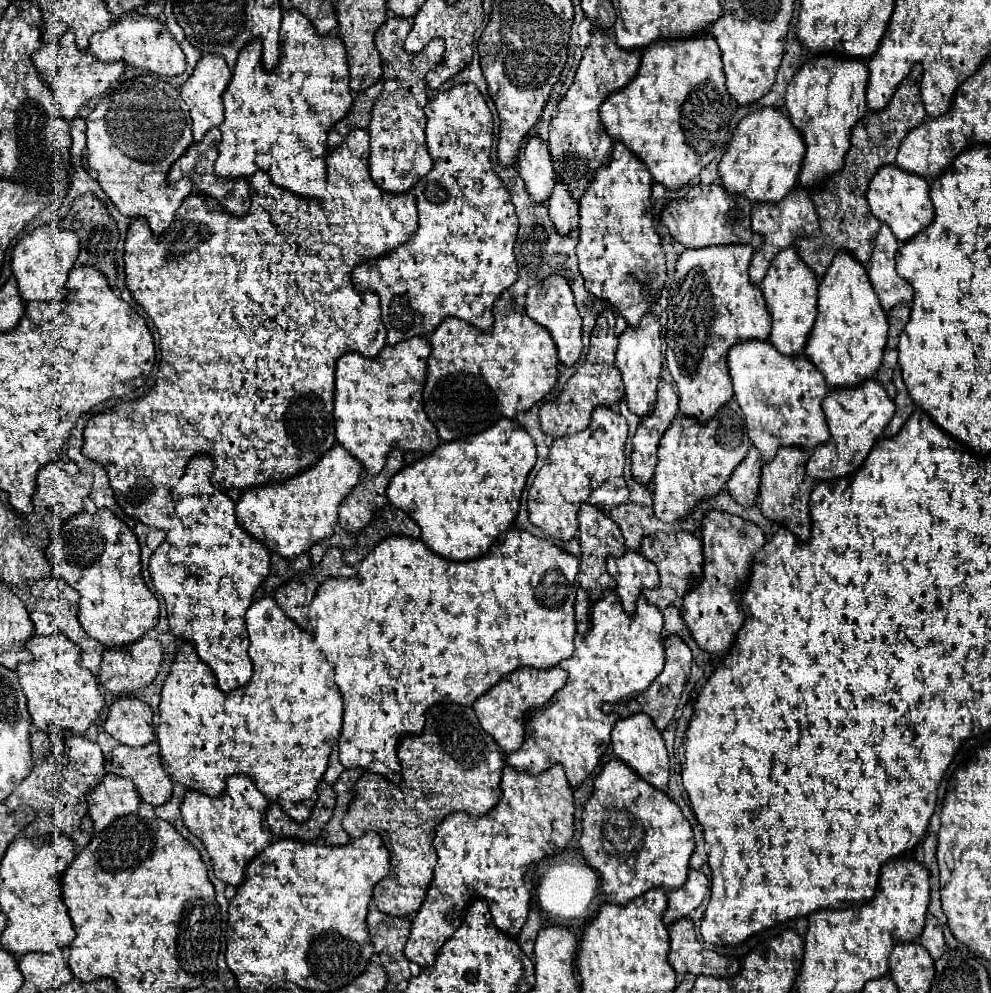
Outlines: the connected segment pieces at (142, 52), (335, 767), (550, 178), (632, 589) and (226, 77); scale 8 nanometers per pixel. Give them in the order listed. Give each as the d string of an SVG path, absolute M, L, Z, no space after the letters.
M127 13L117 23L113 23L107 31L95 33L89 41L89 51L103 63L115 63L123 61L125 65L133 65L157 75L181 75L185 71L185 55L181 53L181 47L167 31L167 25L161 21L155 21L145 15Z
M337 749L331 753L331 759L329 759L329 767L327 767L327 773L325 773L325 781L329 783L329 785L333 785L337 779L339 779L339 775L345 771L345 767L341 765L341 761L339 761L339 755L337 755Z
M529 137L523 147L523 161L519 161L519 177L525 183L529 199L533 203L545 203L555 185L553 161L549 155L549 147L539 137Z
M631 551L619 559L609 557L607 571L617 583L617 593L627 615L635 613L635 601L643 589L653 589L659 585L657 567L641 553Z
M203 55L197 65L193 75L185 81L185 85L181 87L181 97L189 107L189 115L193 119L193 139L201 141L205 137L205 133L213 127L219 127L223 121L223 101L221 95L227 89L231 81L231 71L225 63L225 59L221 55Z

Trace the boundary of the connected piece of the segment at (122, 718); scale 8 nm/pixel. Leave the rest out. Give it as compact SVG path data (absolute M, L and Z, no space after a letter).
M119 699L111 705L105 731L123 745L141 747L155 741L151 707L139 699Z

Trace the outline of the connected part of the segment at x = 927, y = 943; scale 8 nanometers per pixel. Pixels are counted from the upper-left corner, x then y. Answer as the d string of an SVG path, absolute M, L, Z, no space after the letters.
M927 915L927 921L925 921L925 929L919 937L919 943L929 951L929 955L937 961L937 957L941 957L941 953L945 951L945 941L943 941L943 931L941 931L941 925L935 923L933 915Z

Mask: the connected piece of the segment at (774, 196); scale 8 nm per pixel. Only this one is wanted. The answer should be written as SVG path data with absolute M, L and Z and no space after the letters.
M773 107L755 111L739 121L731 145L719 161L721 185L727 193L739 193L757 203L779 203L795 185L805 155L805 143L801 133L789 123L789 119Z

